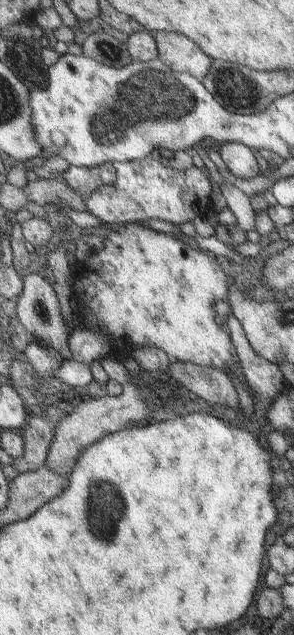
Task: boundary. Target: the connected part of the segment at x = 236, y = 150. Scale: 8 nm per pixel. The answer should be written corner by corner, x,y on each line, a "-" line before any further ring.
235,142
219,144
221,145
220,157
231,175
235,175
239,179
251,179
259,173
255,157
247,146

